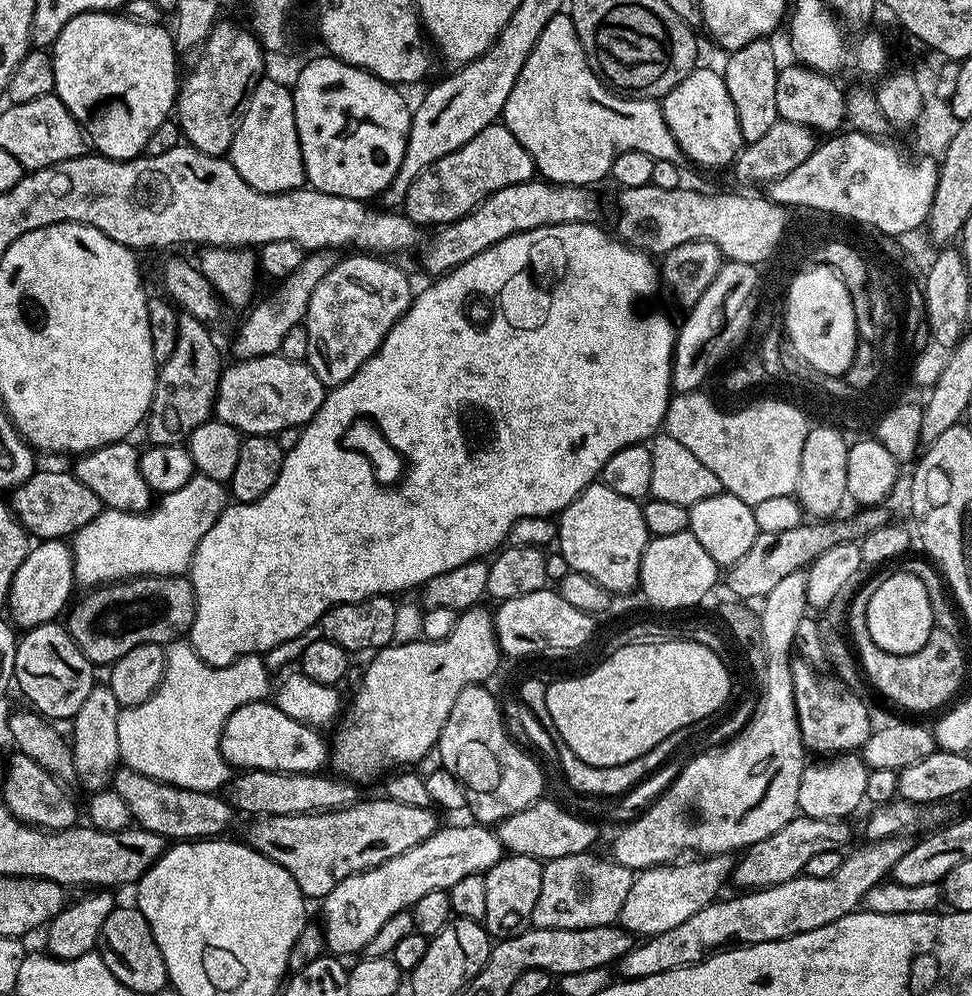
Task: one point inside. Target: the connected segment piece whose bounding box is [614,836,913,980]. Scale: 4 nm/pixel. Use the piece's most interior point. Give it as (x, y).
(771, 914)

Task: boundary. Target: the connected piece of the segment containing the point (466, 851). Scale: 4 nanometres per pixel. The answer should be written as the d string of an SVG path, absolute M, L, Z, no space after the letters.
M479 822L467 823L457 828L437 827L433 836L426 838L426 842L418 842L418 846L410 846L406 854L398 854L398 858L390 858L338 882L338 886L334 886L322 900L322 931L327 951L340 958L348 958L351 952L363 953L370 938L374 938L394 914L407 912L418 898L431 892L447 892L461 878L488 872L490 866L498 863L505 850L495 831Z

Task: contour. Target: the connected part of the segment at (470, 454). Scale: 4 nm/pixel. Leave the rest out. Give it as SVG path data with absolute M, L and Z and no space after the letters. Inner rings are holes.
M599 223L538 226L538 230L526 230L525 232L514 234L510 238L502 238L502 242L490 246L490 250L482 250L482 254L470 258L470 262L462 262L462 266L458 266L453 272L447 272L444 276L433 279L431 281L432 285L425 292L417 291L415 293L412 305L405 310L404 317L388 331L380 349L351 378L346 382L342 382L337 388L331 389L325 395L322 406L314 414L312 421L300 429L298 446L294 446L294 450L290 450L284 454L282 470L278 474L278 482L274 482L274 486L270 486L270 490L266 490L266 494L260 500L255 500L249 504L229 503L214 522L214 526L210 526L210 530L206 530L202 542L198 542L190 569L192 589L196 595L196 613L194 614L194 622L192 623L190 643L192 649L198 654L198 658L202 658L202 662L206 662L215 668L221 668L222 666L230 666L239 656L266 654L274 646L278 646L287 640L298 638L306 629L317 627L321 618L326 614L326 610L330 610L335 604L349 604L350 602L365 600L371 596L392 596L393 594L397 594L396 592L406 591L407 588L416 590L423 586L430 578L434 578L438 574L446 574L446 570L454 570L454 566L462 566L471 560L478 560L495 553L507 541L510 534L510 526L514 526L514 522L518 522L518 518L534 518L535 516L555 517L557 514L563 512L566 506L570 506L570 502L574 502L574 498L578 498L582 494L582 490L586 490L588 485L599 477L600 472L606 466L606 462L610 462L610 458L614 458L614 454L618 454L618 450L622 450L631 444L643 444L661 431L664 423L664 415L668 409L668 401L674 395L674 389L672 387L672 353L676 350L678 328L675 323L672 325L662 313L656 312L654 305L639 304L632 297L632 291L636 288L635 282L632 281L632 276L639 274L640 267L643 266L644 260L646 260L645 253L631 246L626 246L624 241L613 235L611 231L608 231L609 233L603 232L600 227L601 225ZM360 417L372 420L380 428L386 444L390 445L403 459L414 462L411 472L403 477L402 483L399 486L389 488L381 486L375 480L375 470L372 469L367 457L361 452L348 450L343 445L343 434Z

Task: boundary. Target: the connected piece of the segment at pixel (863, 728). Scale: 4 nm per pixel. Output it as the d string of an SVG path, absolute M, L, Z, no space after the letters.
M803 658L792 660L794 678L794 706L798 714L798 730L809 753L824 754L855 753L863 749L864 743L874 730L868 704L847 690L841 690L833 681L823 680L817 669Z

